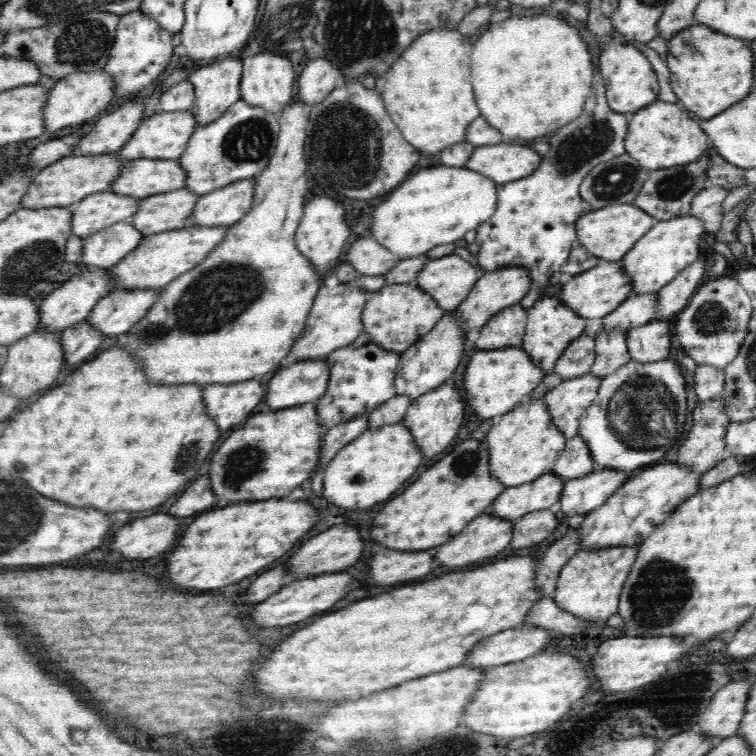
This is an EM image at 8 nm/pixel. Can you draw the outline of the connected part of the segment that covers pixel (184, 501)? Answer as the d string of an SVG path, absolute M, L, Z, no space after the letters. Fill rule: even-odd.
M204 470L196 476L196 480L186 488L186 492L170 506L170 514L176 518L188 518L196 512L202 512L214 504L214 494L210 490L210 478Z

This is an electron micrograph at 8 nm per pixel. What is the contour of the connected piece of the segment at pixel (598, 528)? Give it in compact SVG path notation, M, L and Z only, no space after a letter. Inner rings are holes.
M676 461L662 464L656 470L646 470L638 478L631 476L602 506L591 510L585 515L579 526L579 536L581 536L579 548L581 550L602 550L602 548L612 548L612 546L641 545L654 532L654 529L674 512L680 502L694 496L694 493L700 490L701 476L702 474L692 472Z

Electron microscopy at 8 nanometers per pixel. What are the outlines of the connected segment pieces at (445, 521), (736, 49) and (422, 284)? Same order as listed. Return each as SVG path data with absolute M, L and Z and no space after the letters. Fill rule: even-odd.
M466 440L450 447L450 454L440 458L440 462L426 466L428 470L402 496L390 500L376 516L370 538L376 544L400 552L428 550L450 542L470 520L484 514L506 486L490 476L488 452L482 444L484 442Z
M695 22L692 26L676 32L667 41L666 64L670 69L670 84L682 104L682 108L694 112L698 118L708 120L722 110L744 100L754 88L754 55L752 41L726 36L705 24Z
M452 253L438 260L430 260L418 273L417 286L448 312L454 311L466 300L479 278L475 266Z

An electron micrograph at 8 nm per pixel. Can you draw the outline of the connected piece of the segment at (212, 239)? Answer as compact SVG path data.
M189 225L181 229L159 232L152 236L145 236L140 244L122 262L109 270L109 278L113 282L113 288L160 288L178 278L182 273L188 272L192 268L202 264L208 254L214 250L221 240L225 239L226 226L195 226Z

